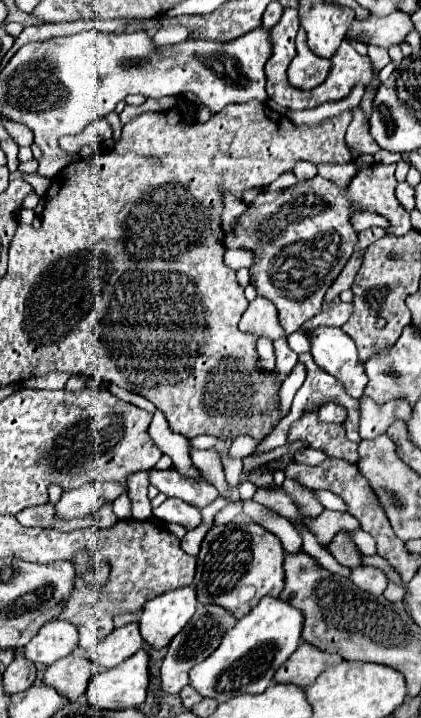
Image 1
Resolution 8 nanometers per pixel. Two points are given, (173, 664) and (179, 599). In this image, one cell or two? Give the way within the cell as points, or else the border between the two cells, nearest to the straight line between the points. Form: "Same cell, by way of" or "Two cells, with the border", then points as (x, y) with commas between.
Two cells, with the border (167, 646), (174, 639), (174, 636), (177, 636), (178, 632), (181, 632), (182, 628), (186, 627), (194, 612), (196, 612), (199, 603)

